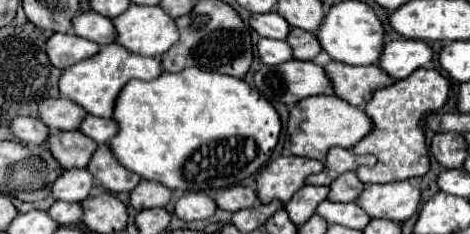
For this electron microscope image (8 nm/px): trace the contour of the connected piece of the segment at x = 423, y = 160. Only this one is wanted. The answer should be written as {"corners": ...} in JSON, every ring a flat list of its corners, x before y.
{"corners":[[418,69,410,77,376,91,372,101,366,105,366,113,374,121,374,131,354,147,354,153,372,153,378,157,378,163,372,169,358,167,356,173,360,181,364,181,366,185,394,183,426,175,430,169,430,155,426,147,422,119,442,109,448,101,448,93,450,81,436,69]]}

